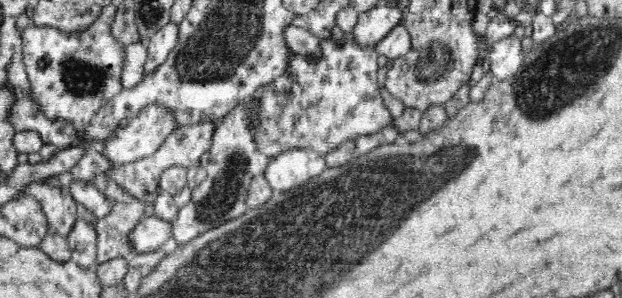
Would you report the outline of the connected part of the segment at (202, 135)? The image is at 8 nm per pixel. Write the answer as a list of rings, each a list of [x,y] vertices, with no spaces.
[[[217,121],[198,122],[192,125],[180,125],[176,131],[166,137],[166,141],[149,156],[134,160],[132,163],[117,165],[115,171],[110,173],[112,178],[118,180],[120,186],[124,186],[130,194],[144,200],[146,205],[154,204],[156,193],[159,191],[159,183],[162,172],[172,165],[200,165],[201,156],[212,147],[212,137],[216,131]]]

